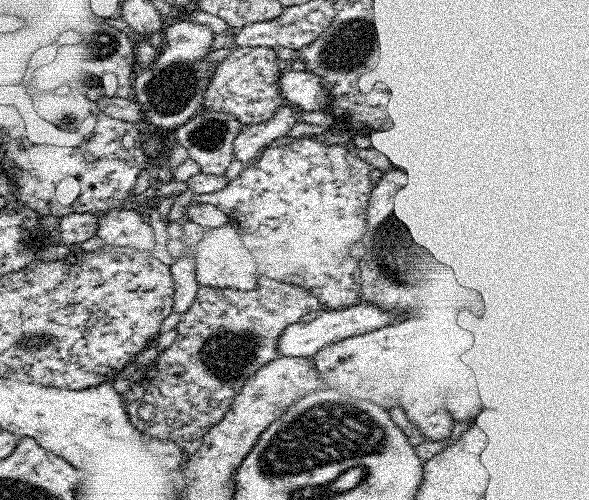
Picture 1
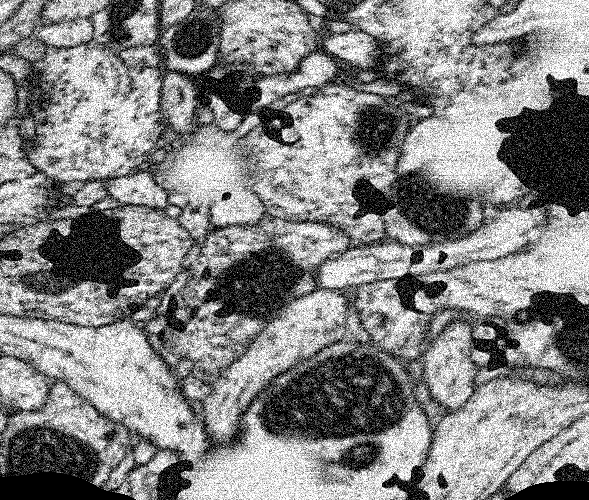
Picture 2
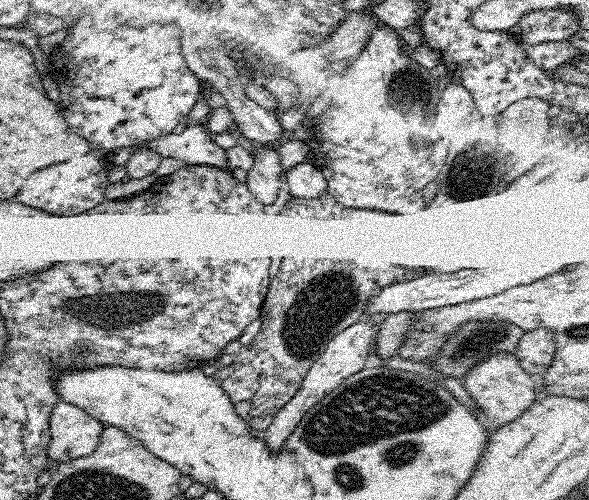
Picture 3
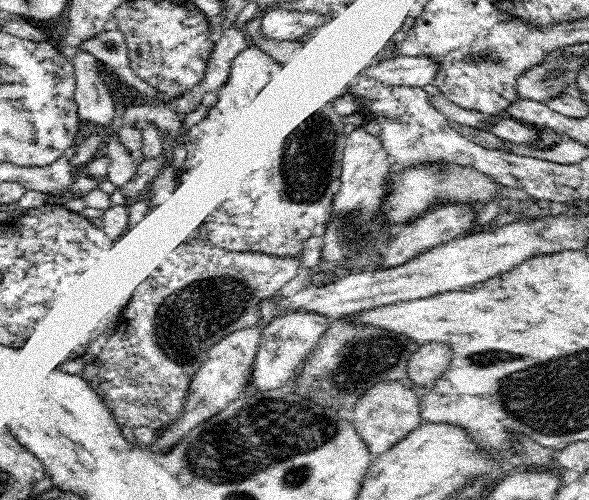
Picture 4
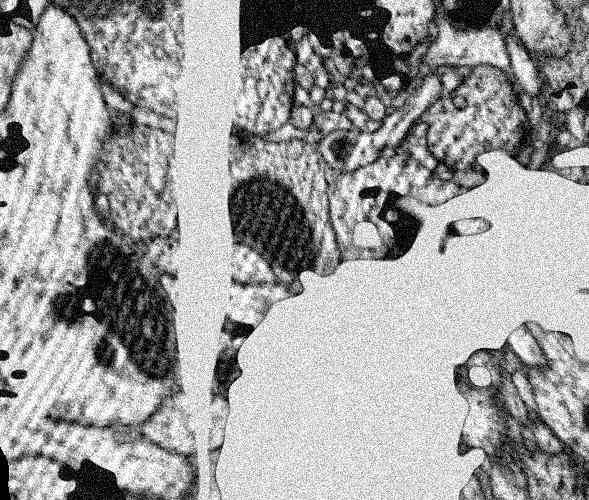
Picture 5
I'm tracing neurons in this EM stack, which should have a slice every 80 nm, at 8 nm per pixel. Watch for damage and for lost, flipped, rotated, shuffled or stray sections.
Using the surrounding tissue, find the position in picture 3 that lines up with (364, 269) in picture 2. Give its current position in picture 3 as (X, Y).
(395, 303)

